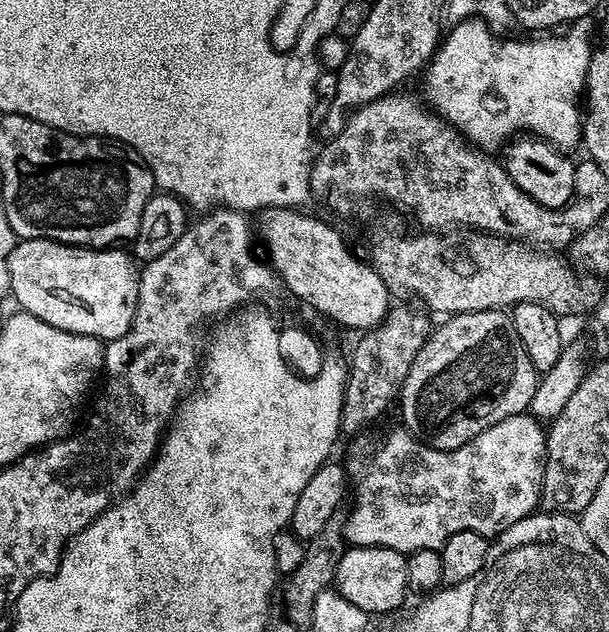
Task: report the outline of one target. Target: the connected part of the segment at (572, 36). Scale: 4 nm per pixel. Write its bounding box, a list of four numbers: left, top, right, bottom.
[421,18,591,150]

